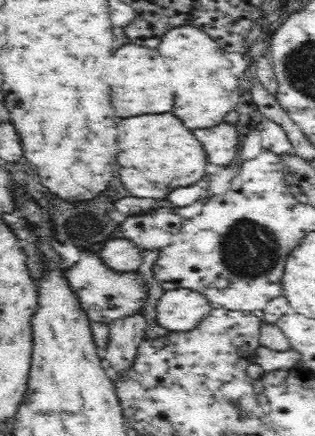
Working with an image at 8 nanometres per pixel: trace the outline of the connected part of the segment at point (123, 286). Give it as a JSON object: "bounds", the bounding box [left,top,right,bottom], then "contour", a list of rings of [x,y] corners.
{"bounds":[66,252,149,321],"contour":[[[82,252],[80,260],[74,266],[66,270],[67,280],[72,290],[83,304],[84,311],[87,312],[89,320],[106,321],[112,317],[134,312],[134,308],[143,311],[146,299],[149,297],[144,280],[139,273],[114,274],[104,268],[98,256],[92,252]]]}

